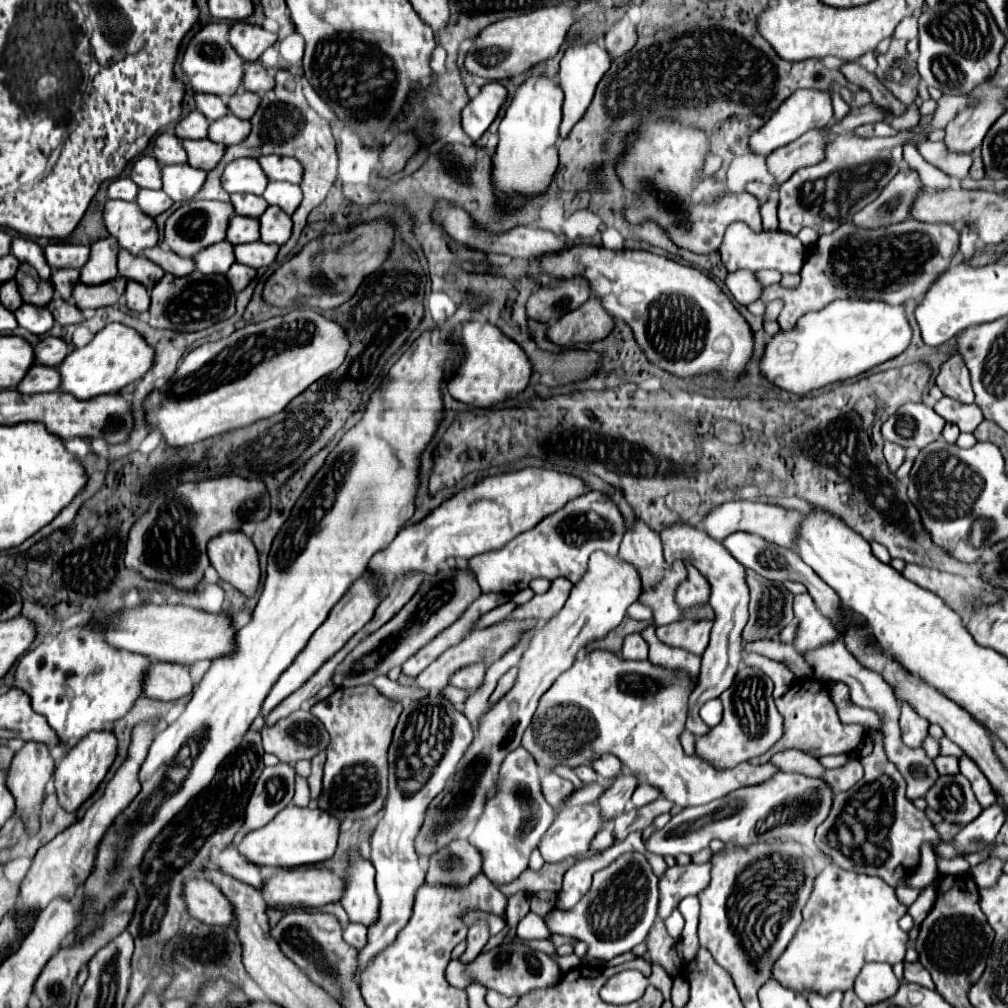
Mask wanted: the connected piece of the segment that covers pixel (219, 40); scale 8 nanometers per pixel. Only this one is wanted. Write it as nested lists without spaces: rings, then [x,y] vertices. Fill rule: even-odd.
[[[224,21],[210,23],[200,33],[196,33],[192,37],[192,41],[188,43],[188,47],[184,51],[182,69],[186,71],[188,81],[192,83],[192,87],[200,93],[232,97],[242,85],[242,73],[244,73],[246,61],[230,45],[228,31],[230,31],[230,25],[224,23]]]

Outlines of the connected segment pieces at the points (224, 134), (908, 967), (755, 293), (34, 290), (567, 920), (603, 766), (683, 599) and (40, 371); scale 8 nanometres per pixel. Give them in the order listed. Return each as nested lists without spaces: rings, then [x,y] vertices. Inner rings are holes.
[[[226,115],[226,117],[210,123],[208,139],[228,147],[228,145],[238,145],[238,143],[246,141],[248,135],[250,135],[250,121],[244,121],[236,115]]]
[[[904,963],[904,979],[910,983],[918,983],[926,989],[936,989],[930,973],[920,965],[920,963]]]
[[[742,269],[736,273],[730,273],[726,277],[726,287],[734,295],[734,299],[740,305],[750,305],[762,297],[762,283],[758,281],[756,273],[750,269]]]
[[[22,265],[16,273],[16,281],[22,293],[24,303],[34,303],[34,305],[48,305],[52,301],[54,295],[54,287],[50,285],[50,281],[44,281],[38,277],[38,273],[34,273],[32,267]]]
[[[626,853],[618,857],[608,867],[594,873],[594,881],[590,891],[582,897],[582,901],[572,911],[554,909],[548,915],[548,929],[558,935],[568,935],[588,943],[590,951],[582,959],[586,963],[592,957],[614,959],[638,943],[642,943],[654,925],[658,909],[658,879],[652,875],[646,857],[640,853]]]
[[[606,755],[606,757],[600,757],[598,761],[594,761],[592,767],[594,767],[594,771],[596,771],[602,779],[612,781],[612,779],[618,777],[618,773],[620,773],[620,769],[622,769],[622,763],[620,763],[618,757],[614,757],[614,755]]]
[[[686,565],[686,569],[688,569],[688,579],[676,591],[676,601],[682,609],[698,603],[706,603],[710,595],[708,581],[692,565]]]
[[[34,365],[24,381],[18,385],[20,393],[36,395],[36,393],[50,393],[60,387],[60,371],[56,367]]]

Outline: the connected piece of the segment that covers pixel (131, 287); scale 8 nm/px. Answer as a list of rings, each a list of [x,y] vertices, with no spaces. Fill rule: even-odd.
[[[128,281],[124,297],[126,297],[126,303],[128,303],[128,307],[132,311],[138,311],[140,313],[140,311],[146,311],[150,307],[150,293],[138,281]]]

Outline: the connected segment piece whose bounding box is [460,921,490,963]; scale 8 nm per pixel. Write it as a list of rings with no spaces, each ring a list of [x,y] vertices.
[[[474,921],[470,925],[468,937],[466,937],[466,951],[462,953],[460,961],[462,963],[472,963],[478,957],[478,953],[482,951],[482,947],[488,943],[488,937],[490,937],[488,923],[486,921]]]

